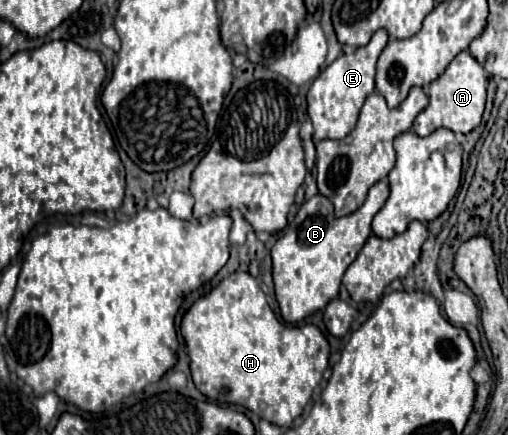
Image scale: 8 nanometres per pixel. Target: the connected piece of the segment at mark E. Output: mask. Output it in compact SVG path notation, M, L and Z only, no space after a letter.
M379 29L371 41L363 47L357 47L349 55L337 57L329 67L325 67L317 79L311 83L307 93L307 113L315 129L315 139L345 139L359 117L365 97L375 89L375 63L381 51L387 45L387 31Z

